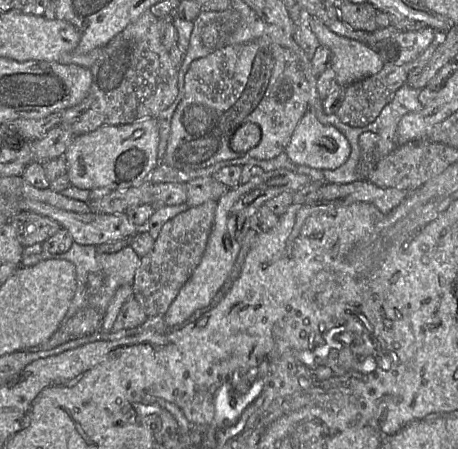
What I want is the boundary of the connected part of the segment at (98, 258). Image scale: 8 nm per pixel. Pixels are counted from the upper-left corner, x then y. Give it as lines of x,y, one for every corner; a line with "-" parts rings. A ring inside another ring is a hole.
73,241
70,249
63,253
52,254
48,252
42,252
38,254
31,254
24,256
21,261
21,266
32,266
40,261
47,259
64,259
70,261
76,269
76,290
73,299
68,307
65,320
74,315
78,310
91,307
99,311
101,314
105,314
108,305
113,298
116,290
125,284
132,285
134,274
137,267
140,264
140,256
129,245
123,247
117,252
113,253
97,253
96,246
94,245
80,245
-
91,272
101,273
103,284
96,294
89,294
89,288
87,287
87,277

